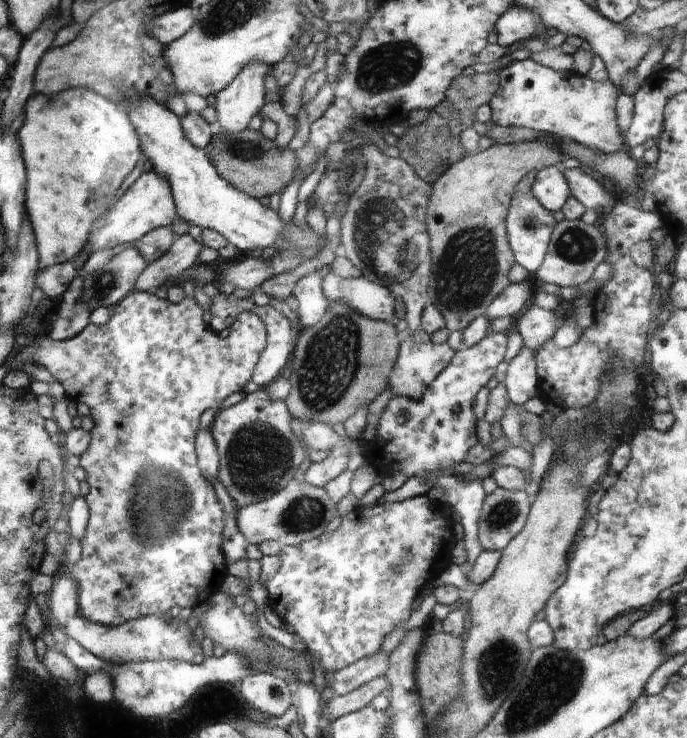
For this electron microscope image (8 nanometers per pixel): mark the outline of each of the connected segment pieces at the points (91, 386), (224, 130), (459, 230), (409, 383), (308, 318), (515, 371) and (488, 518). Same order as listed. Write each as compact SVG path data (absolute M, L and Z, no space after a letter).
M130 292L124 300L121 300L111 313L110 320L104 325L88 323L76 336L64 340L52 340L47 334L43 334L36 341L28 340L28 343L20 347L14 347L7 362L11 364L11 370L20 369L26 362L45 367L50 374L64 387L65 394L75 403L84 402L90 408L94 427L91 430L90 446L79 456L79 465L86 472L85 480L88 482L89 492L85 496L89 508L88 524L81 538L82 556L80 560L72 564L64 563L68 578L74 582L78 591L78 604L80 615L92 623L104 626L118 627L125 622L146 618L146 616L165 616L167 613L175 613L182 608L196 608L207 602L215 593L220 591L222 581L229 574L227 562L222 550L222 528L226 522L222 504L218 496L200 468L198 468L198 456L195 451L196 432L200 428L200 416L206 410L220 410L220 404L234 392L242 392L244 386L251 380L254 367L259 361L260 355L266 346L266 329L262 320L256 314L244 311L240 312L237 319L229 328L229 336L221 338L209 324L204 322L204 310L198 302L190 296L184 297L178 303L172 303L169 299L162 299L149 292Z
M252 60L226 88L215 94L215 135L237 134L248 129L250 120L264 104L268 68L268 64Z
M541 134L532 140L532 142L520 142L520 144L493 144L488 149L484 151L478 151L477 153L472 153L472 155L465 155L462 160L459 160L456 164L452 164L442 176L438 177L438 180L433 183L433 193L429 200L429 205L427 208L426 226L428 226L428 234L430 236L430 250L432 250L432 264L430 269L430 280L427 286L427 301L434 304L438 309L438 312L444 317L445 326L451 331L463 331L468 328L468 325L479 316L486 314L486 310L492 301L497 298L497 296L504 290L508 288L511 282L508 278L508 272L510 268L513 267L515 263L514 254L510 248L510 243L507 237L506 228L506 217L508 216L508 209L510 208L510 203L512 202L512 196L514 196L516 185L520 180L529 172L542 170L547 166L557 166L562 167L562 162L569 158L566 156L566 152L560 150L558 142L562 138L560 136Z
M412 339L400 343L398 358L388 381L389 387L396 396L420 399L423 392L438 378L443 368L454 360L454 350L446 343L434 344L432 341L424 343L413 342Z
M310 272L302 276L294 287L293 295L298 300L298 310L295 312L302 328L314 326L328 308L329 302L324 296L321 282L318 272Z
M523 346L508 364L504 385L509 401L517 407L523 407L536 396L538 382L535 353Z
M498 487L487 494L478 525L478 540L482 550L504 550L525 525L531 501L521 490Z

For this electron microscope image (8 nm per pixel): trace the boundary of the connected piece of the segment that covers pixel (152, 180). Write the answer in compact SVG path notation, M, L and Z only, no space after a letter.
M154 171L143 173L118 201L114 202L114 207L96 220L89 238L92 251L110 251L119 244L137 243L154 228L171 225L176 216L176 207L168 183Z

